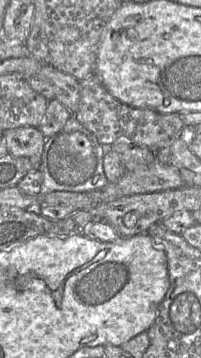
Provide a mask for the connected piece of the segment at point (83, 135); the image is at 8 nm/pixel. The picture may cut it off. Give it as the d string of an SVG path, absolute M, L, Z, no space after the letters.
M72 114L62 130L45 138L39 165L44 179L41 191L36 196L39 198L55 191L92 192L102 189L109 183L103 168L104 154L105 147Z

